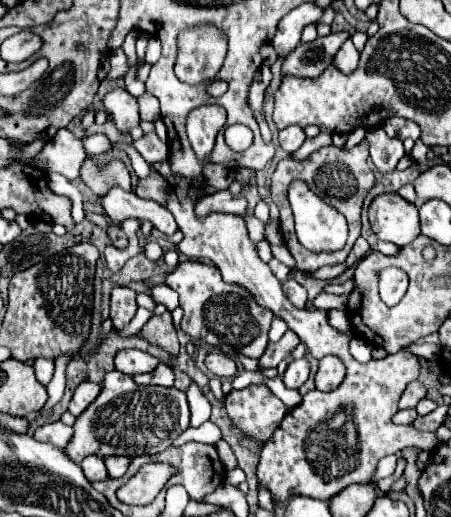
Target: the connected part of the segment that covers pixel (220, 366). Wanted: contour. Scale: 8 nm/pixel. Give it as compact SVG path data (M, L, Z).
M216 351L208 353L206 367L218 377L234 377L236 371L238 371L238 367L236 367L236 363L234 363L234 359L230 355L216 353Z

